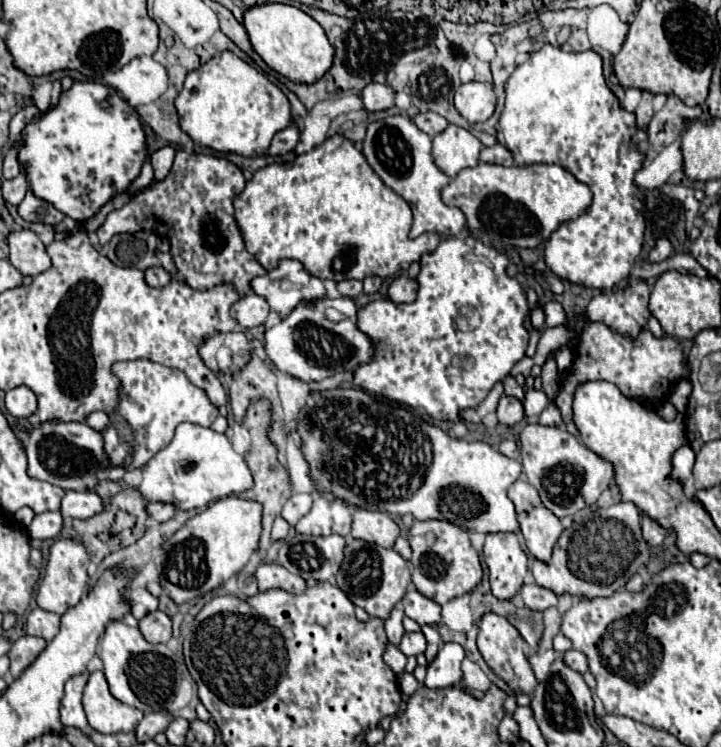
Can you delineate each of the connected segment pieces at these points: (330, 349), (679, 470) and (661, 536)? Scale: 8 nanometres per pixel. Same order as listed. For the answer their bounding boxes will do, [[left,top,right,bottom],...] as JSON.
[[265,298,375,382],[671,444,695,484],[641,516,667,546]]

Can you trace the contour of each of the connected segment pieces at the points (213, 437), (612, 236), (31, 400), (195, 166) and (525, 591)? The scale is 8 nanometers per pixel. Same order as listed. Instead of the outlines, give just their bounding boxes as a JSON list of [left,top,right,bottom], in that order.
[[141,422,253,510],[499,44,645,288],[5,386,37,420],[97,150,267,296],[519,584,557,612]]

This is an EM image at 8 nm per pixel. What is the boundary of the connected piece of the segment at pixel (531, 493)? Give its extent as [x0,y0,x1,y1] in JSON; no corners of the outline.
[509,480,541,512]

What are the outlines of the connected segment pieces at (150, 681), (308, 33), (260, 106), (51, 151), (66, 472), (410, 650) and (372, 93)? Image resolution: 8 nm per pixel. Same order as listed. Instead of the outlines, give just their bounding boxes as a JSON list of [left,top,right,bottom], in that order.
[[99,620,177,712],[243,4,333,82],[175,50,291,156],[17,80,147,222],[25,418,107,490],[399,632,427,656],[361,82,393,110]]

